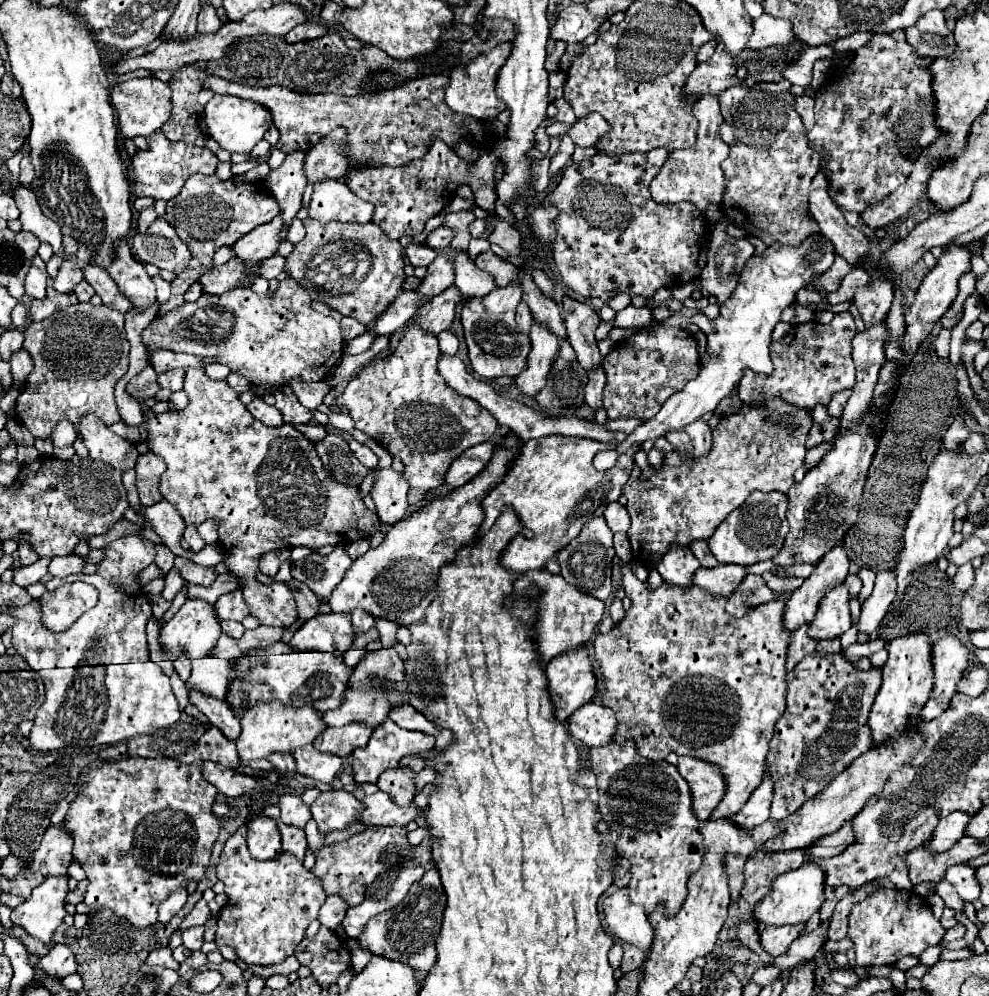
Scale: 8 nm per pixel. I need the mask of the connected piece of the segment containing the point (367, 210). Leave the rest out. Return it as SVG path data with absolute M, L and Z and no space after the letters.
M324 179L324 183L314 185L310 201L310 217L328 223L328 221L354 221L368 223L372 221L374 207L372 203L362 201L346 183L336 179Z

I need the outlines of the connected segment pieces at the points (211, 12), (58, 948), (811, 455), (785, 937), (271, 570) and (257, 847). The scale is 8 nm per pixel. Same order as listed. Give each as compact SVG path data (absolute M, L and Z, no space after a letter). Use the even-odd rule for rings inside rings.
M204 7L204 9L200 11L200 15L198 15L198 31L200 31L200 33L218 31L220 25L222 25L222 23L220 23L214 7Z
M56 943L48 955L44 955L38 963L38 969L46 971L54 979L64 979L70 973L76 973L76 957L72 955L72 949L64 943Z
M836 437L832 441L824 441L824 443L808 449L806 457L804 457L804 469L810 471L812 467L816 467L816 463L820 463L820 459L830 451L830 447L834 447L834 443L836 443Z
M800 925L800 927L766 927L766 929L762 931L762 935L760 935L760 945L764 947L766 953L770 953L772 959L778 957L778 955L784 955L784 951L788 951L790 943L798 937L798 933L800 933L802 927L804 927L804 925Z
M272 551L263 555L260 561L260 571L273 578L278 572L280 562L290 559L291 551Z
M252 817L246 823L248 827L248 849L254 859L266 861L276 859L282 853L280 833L274 819L268 817Z

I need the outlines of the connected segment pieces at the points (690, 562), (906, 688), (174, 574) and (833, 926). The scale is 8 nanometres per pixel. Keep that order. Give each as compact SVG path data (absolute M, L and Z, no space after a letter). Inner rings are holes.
M672 547L666 551L666 555L662 555L662 561L656 569L660 571L666 583L688 587L692 585L692 575L698 567L700 563L688 547Z
M912 633L904 637L896 637L888 645L888 661L882 667L882 687L876 695L876 701L870 711L870 727L874 745L882 743L888 735L896 731L904 731L910 723L912 705L924 705L932 691L932 643L926 633Z
M172 569L166 577L166 585L164 585L164 591L162 591L162 597L166 601L172 601L176 597L176 593L180 593L184 587L184 579L180 577L180 571L178 569Z
M876 881L866 883L855 890L850 890L847 895L841 899L835 907L832 919L830 920L828 928L828 938L833 941L838 941L847 936L848 931L848 916L852 907L863 901L870 893L878 889L880 885Z

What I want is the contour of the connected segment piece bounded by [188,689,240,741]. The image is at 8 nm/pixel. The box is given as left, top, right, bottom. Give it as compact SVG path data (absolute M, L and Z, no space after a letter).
M188 689L188 701L194 707L198 707L198 711L202 711L212 725L222 729L228 739L234 741L240 735L240 719L224 701L212 695L204 695L202 691L196 691L196 689Z

